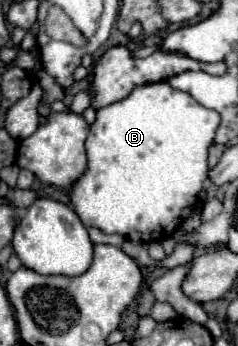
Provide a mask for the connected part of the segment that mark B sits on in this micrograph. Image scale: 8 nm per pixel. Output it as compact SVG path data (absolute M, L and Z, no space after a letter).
M166 80L164 82L152 82L152 84L142 84L136 86L124 100L118 100L110 106L104 106L100 110L96 110L96 120L90 126L90 134L86 138L86 154L88 154L88 168L84 172L84 176L80 180L76 180L76 184L72 186L72 204L74 210L78 212L80 220L86 226L96 226L106 234L122 234L128 240L140 242L140 240L160 240L164 236L174 234L174 230L182 224L182 220L188 218L188 214L192 212L192 208L198 204L198 194L204 188L206 180L208 180L208 148L214 142L216 130L220 124L220 114L216 110L204 108L200 106L190 94L182 92L182 90L174 90Z

